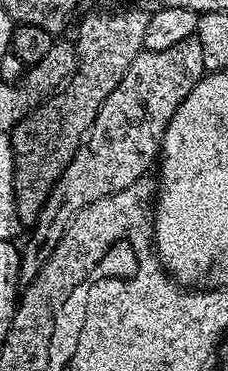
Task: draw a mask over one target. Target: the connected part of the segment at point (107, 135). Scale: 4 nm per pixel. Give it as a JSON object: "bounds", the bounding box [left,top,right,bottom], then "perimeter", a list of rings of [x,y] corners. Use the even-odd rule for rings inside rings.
{"bounds":[19,36,205,283],"perimeter":[[[197,36],[183,39],[166,51],[143,48],[136,59],[132,59],[132,67],[128,67],[116,91],[104,99],[104,107],[100,107],[86,140],[52,187],[40,215],[34,220],[29,230],[30,238],[20,249],[19,282],[29,283],[40,275],[52,251],[56,251],[60,239],[64,239],[64,231],[68,231],[70,221],[84,207],[96,203],[96,199],[104,199],[104,195],[124,191],[149,174],[146,172],[150,164],[159,160],[164,131],[168,131],[168,123],[172,123],[176,107],[188,99],[188,91],[196,87],[205,73],[204,54],[200,51]]]}

